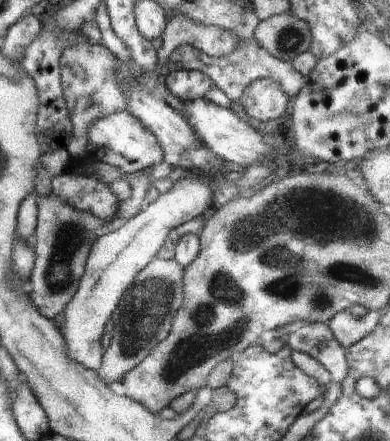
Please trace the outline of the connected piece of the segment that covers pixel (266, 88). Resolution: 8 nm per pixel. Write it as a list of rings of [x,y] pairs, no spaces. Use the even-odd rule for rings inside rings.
[[[261,78],[252,81],[244,89],[238,102],[248,118],[268,122],[268,120],[274,120],[285,113],[288,97],[279,83],[272,79]]]

